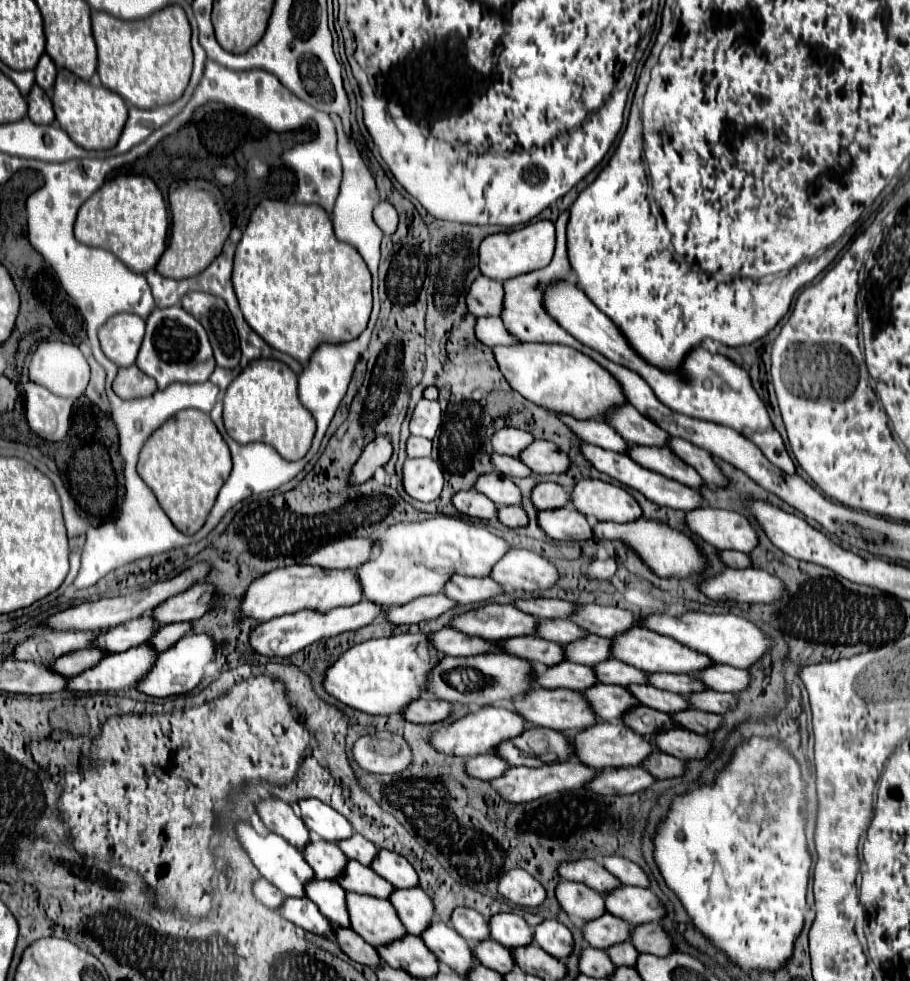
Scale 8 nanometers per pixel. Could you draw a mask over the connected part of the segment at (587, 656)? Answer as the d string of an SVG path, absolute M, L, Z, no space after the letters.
M592 634L588 642L580 642L580 646L568 646L568 654L572 654L572 662L580 662L586 666L596 666L604 660L612 660L612 638L602 638Z

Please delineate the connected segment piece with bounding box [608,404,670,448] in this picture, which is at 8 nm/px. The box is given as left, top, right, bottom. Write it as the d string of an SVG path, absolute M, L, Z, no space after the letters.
M630 404L616 408L608 414L608 424L618 430L618 434L632 444L638 446L668 446L668 432L658 428L652 420L644 418L636 408Z

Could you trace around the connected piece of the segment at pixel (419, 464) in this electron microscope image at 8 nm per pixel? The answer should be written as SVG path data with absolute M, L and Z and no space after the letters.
M408 458L404 464L404 488L420 500L432 502L440 496L444 486L444 474L432 458Z

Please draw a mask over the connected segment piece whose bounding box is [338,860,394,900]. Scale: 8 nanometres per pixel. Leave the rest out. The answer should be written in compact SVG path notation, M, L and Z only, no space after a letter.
M352 860L348 862L348 870L344 870L344 878L340 878L338 884L344 886L344 890L348 892L368 894L384 900L388 900L390 894L394 892L394 886L386 882L382 876L378 876L372 868L360 866L360 862L352 862Z

